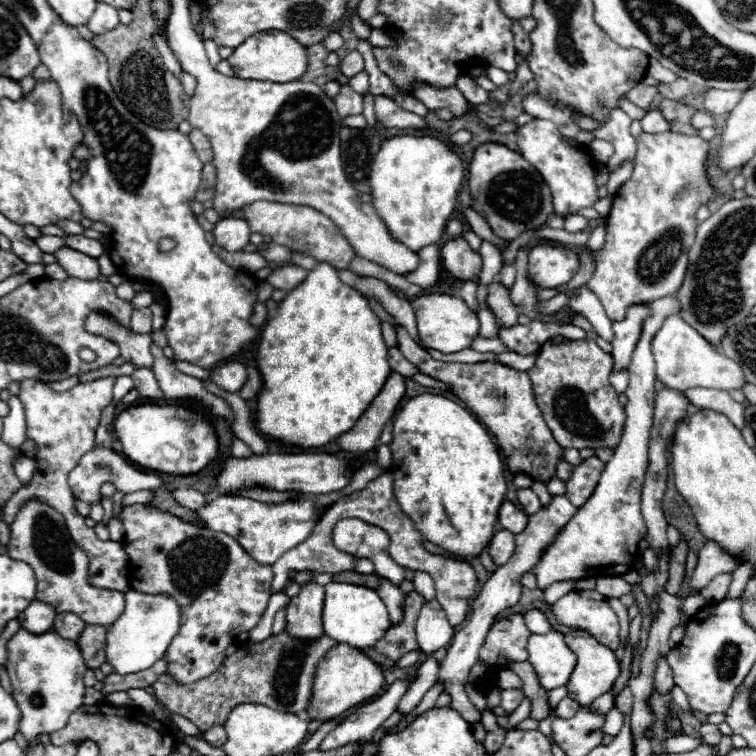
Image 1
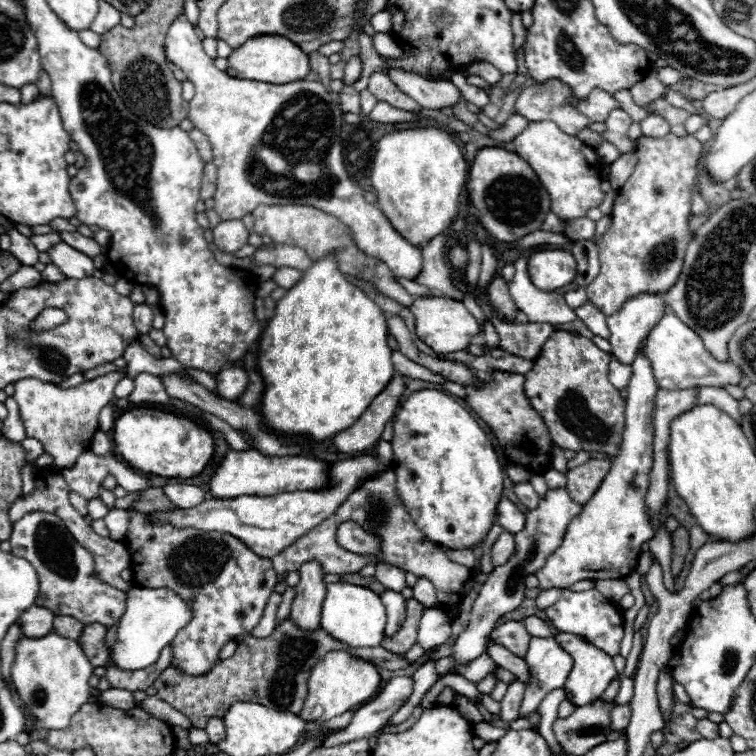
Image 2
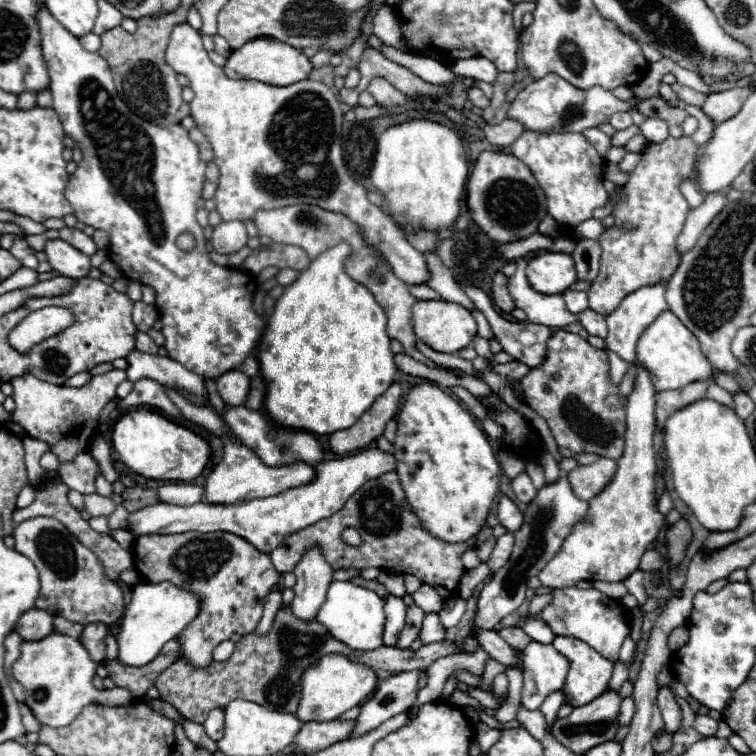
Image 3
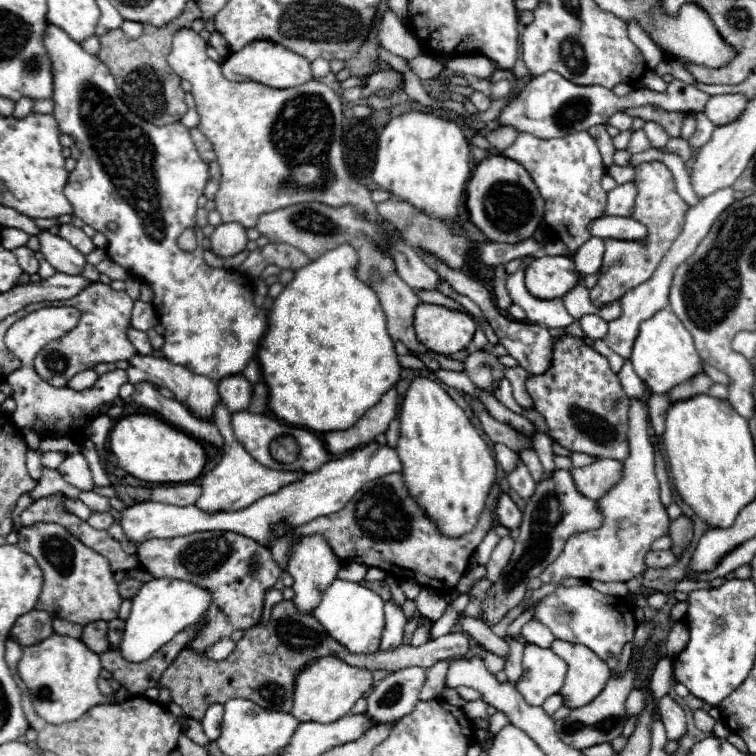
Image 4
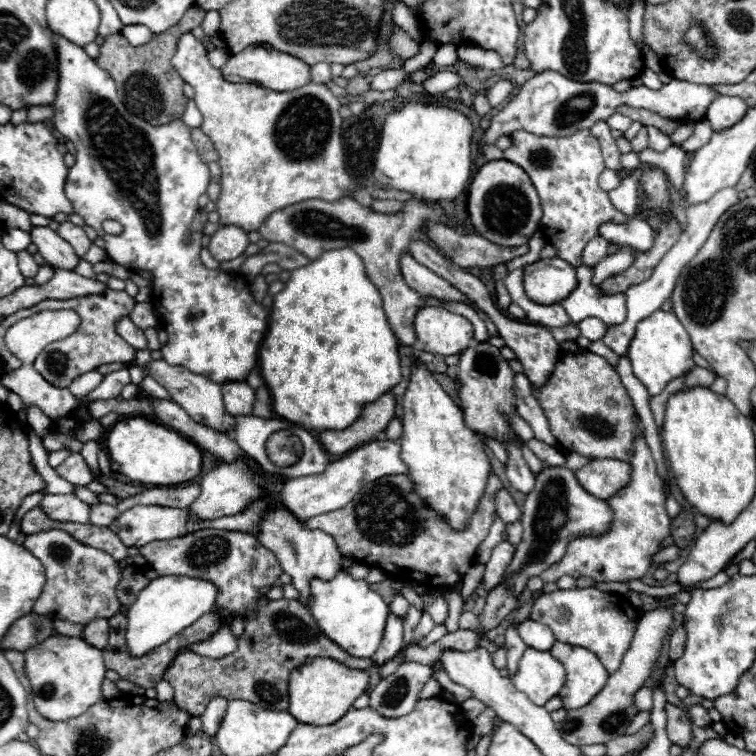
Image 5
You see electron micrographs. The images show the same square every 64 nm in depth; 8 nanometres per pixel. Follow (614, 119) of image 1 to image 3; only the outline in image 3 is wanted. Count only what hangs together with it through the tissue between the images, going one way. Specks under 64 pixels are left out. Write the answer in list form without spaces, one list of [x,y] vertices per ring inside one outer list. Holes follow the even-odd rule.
[[[616,112],[609,120],[609,124],[616,129],[616,131],[624,130],[632,126],[632,118],[628,112]]]

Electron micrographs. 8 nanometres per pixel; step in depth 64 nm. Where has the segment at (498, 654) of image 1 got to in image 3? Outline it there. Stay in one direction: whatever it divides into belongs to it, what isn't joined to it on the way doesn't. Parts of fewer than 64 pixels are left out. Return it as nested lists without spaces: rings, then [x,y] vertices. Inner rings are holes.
[[[504,628],[498,632],[514,650],[524,650],[526,644],[530,642],[530,638],[526,638],[526,634],[522,632],[522,628]]]

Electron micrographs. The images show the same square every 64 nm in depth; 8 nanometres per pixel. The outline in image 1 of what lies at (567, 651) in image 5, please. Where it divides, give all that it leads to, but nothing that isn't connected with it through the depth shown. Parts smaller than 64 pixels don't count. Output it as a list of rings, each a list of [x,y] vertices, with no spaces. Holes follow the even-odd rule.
[[[570,632],[566,634],[566,644],[570,646],[570,650],[574,650],[576,654],[576,668],[570,674],[570,680],[566,684],[568,690],[568,698],[576,700],[580,706],[590,706],[598,696],[602,696],[604,692],[608,692],[616,678],[620,676],[620,666],[616,662],[616,656],[612,650],[608,650],[606,646],[600,646],[590,634],[586,632]]]

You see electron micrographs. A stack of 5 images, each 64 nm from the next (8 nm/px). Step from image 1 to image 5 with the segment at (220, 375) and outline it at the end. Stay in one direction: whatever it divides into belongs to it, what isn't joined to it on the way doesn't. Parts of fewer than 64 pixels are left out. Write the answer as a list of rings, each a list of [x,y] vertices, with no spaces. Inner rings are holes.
[[[226,382],[222,384],[224,406],[232,416],[248,416],[254,408],[256,392],[246,382]]]

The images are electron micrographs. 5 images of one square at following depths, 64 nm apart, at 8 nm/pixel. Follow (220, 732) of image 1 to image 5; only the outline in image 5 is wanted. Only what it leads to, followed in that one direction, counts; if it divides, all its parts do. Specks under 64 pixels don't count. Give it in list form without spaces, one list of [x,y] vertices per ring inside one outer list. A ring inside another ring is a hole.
[[[218,696],[218,698],[212,698],[204,710],[204,714],[200,716],[202,718],[202,730],[208,734],[208,736],[214,736],[216,730],[218,730],[218,724],[222,722],[224,714],[226,714],[226,706],[228,706],[228,700]]]

